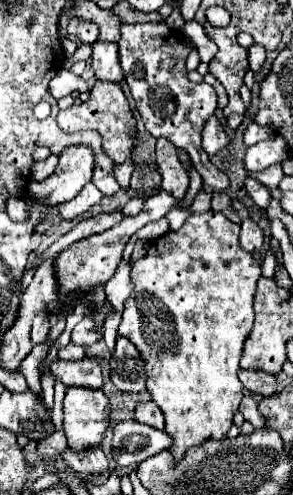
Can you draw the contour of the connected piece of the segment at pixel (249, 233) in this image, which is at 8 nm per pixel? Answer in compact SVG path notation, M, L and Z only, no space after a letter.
M243 220L241 222L241 248L255 254L263 248L263 242L265 242L265 236L263 236L263 230L257 226L257 222Z

